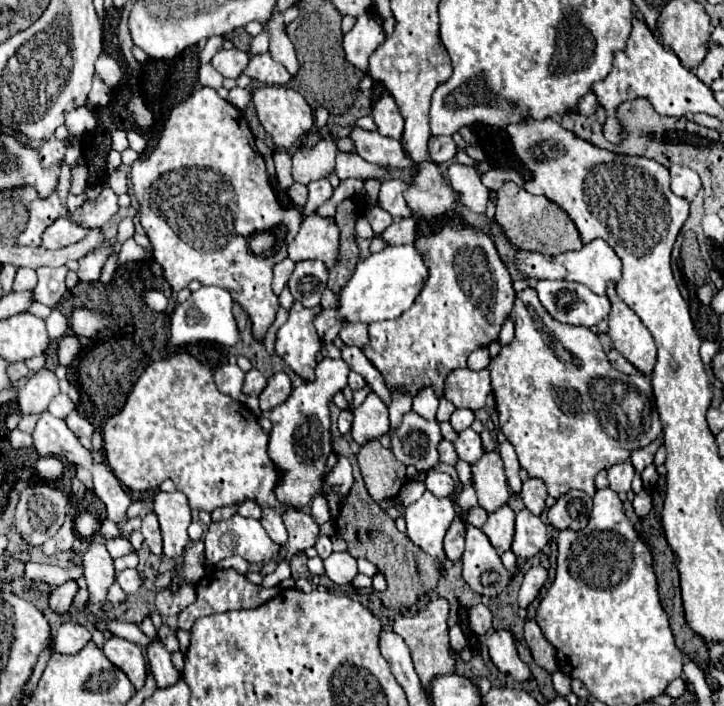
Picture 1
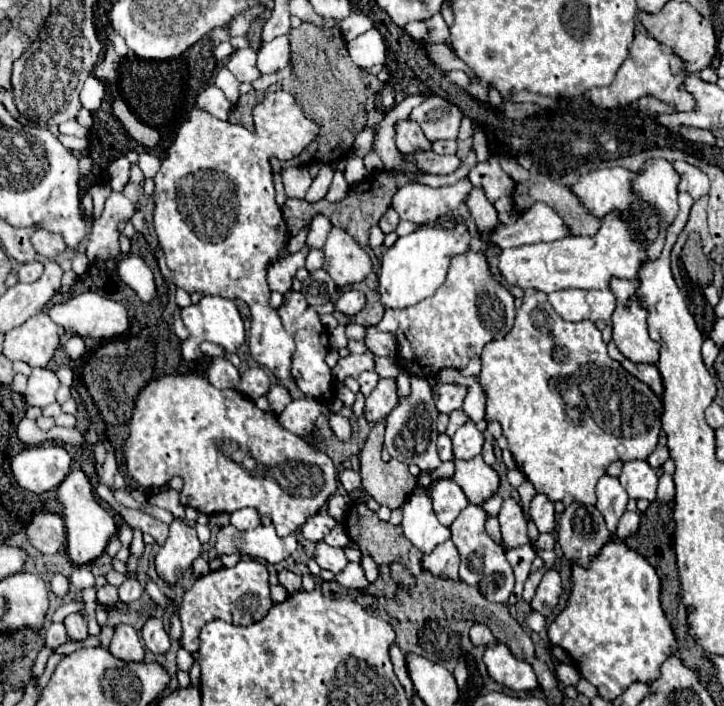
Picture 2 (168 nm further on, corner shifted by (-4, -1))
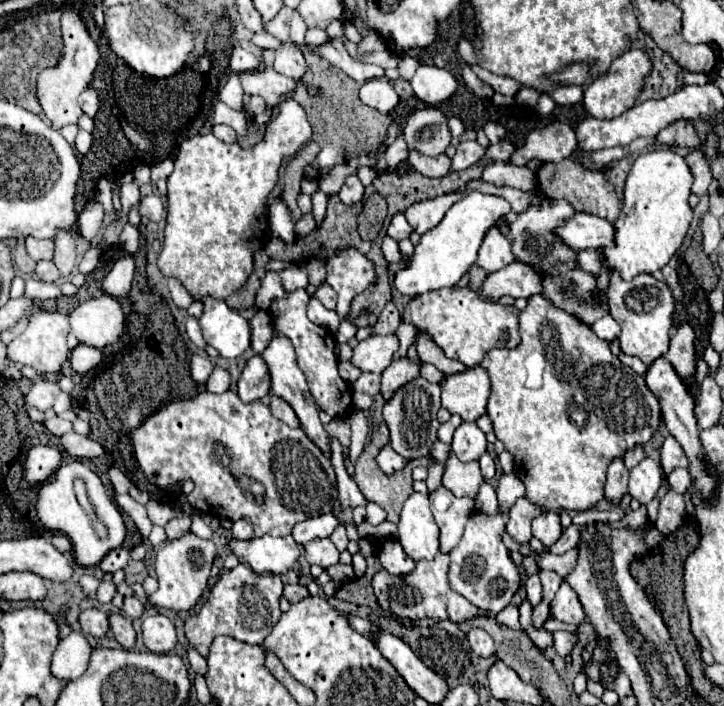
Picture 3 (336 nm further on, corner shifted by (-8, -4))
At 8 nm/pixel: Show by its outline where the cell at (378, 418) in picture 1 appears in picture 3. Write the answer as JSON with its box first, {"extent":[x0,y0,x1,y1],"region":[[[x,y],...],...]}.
{"extent":[381,358,419,400],"region":[[[401,358],[397,362],[391,362],[391,366],[383,372],[381,378],[381,396],[383,400],[391,400],[391,396],[403,388],[403,384],[407,384],[409,380],[419,376],[419,366],[409,362],[407,358]]]}

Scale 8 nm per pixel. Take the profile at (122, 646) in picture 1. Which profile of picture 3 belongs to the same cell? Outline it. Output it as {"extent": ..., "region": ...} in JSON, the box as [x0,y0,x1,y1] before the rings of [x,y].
{"extent":[109,614,135,650],"region":[[[111,614],[109,616],[109,626],[115,634],[115,640],[125,648],[125,650],[131,650],[135,646],[135,630],[131,626],[131,622],[125,618],[125,616],[119,616],[119,614]]]}

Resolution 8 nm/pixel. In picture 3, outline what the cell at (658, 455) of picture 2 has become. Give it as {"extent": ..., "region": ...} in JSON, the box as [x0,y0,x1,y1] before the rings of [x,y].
{"extent":[659,436,689,476],"region":[[[667,436],[665,438],[663,448],[661,448],[661,460],[659,462],[661,462],[661,468],[663,468],[665,476],[669,476],[671,470],[677,468],[677,466],[683,466],[683,468],[689,466],[683,448],[679,446],[679,442],[673,436]]]}

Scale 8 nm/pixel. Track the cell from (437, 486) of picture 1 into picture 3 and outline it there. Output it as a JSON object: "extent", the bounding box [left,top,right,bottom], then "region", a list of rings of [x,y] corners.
{"extent":[429,486,475,552],"region":[[[443,486],[431,492],[429,500],[431,500],[431,512],[441,530],[441,552],[451,552],[461,540],[469,516],[475,512],[473,500],[457,498]]]}

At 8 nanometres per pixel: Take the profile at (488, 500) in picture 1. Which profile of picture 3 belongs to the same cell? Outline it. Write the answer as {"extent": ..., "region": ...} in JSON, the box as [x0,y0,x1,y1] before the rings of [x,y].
{"extent":[443,452,483,498],"region":[[[451,452],[445,474],[443,474],[443,486],[451,490],[455,496],[469,496],[475,498],[479,494],[479,488],[483,484],[483,474],[479,468],[479,462],[461,462]]]}

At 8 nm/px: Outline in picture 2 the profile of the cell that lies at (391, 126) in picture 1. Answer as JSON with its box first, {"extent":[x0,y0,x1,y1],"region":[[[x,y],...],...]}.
{"extent":[397,119,431,155],"region":[[[405,119],[397,123],[397,149],[403,155],[413,155],[419,151],[429,151],[431,143],[423,137],[423,131],[415,125],[415,121]]]}

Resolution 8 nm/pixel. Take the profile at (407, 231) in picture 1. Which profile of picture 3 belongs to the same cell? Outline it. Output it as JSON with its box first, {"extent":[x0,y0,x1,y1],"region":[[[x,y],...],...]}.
{"extent":[555,212,615,250],"region":[[[583,212],[563,220],[563,224],[555,228],[555,236],[573,250],[611,246],[613,232],[615,228],[611,222]]]}

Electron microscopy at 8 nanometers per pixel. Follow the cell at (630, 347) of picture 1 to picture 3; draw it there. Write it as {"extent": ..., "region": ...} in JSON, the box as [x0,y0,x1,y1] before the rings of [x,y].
{"extent":[607,272,675,366],"region":[[[611,272],[611,282],[607,290],[609,314],[621,326],[619,342],[621,350],[629,356],[637,356],[647,366],[663,356],[669,348],[669,328],[671,316],[675,312],[671,290],[665,282],[653,278],[651,274],[639,274],[631,282],[625,282],[617,272]]]}

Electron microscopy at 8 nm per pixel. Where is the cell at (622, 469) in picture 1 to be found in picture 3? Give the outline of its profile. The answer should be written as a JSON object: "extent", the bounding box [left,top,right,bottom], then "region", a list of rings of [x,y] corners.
{"extent":[629,458,663,506],"region":[[[643,458],[635,468],[629,470],[629,494],[637,502],[647,506],[657,496],[661,478],[663,478],[663,472],[659,462],[651,458]]]}

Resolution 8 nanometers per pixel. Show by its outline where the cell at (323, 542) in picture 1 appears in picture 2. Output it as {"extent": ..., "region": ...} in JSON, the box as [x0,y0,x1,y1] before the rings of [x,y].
{"extent":[323,527,349,547],"region":[[[335,527],[323,541],[325,541],[327,545],[331,545],[331,547],[345,547],[345,545],[349,543],[347,529],[345,529],[345,527]]]}

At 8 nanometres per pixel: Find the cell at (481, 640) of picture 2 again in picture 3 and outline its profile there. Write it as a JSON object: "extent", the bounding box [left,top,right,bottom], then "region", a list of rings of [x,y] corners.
{"extent":[467,628,495,658],"region":[[[471,628],[467,634],[467,640],[469,640],[471,650],[481,658],[489,658],[495,652],[493,638],[483,628]]]}

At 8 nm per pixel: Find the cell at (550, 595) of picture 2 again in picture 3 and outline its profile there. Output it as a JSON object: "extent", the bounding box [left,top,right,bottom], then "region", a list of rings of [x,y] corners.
{"extent":[551,582,585,624],"region":[[[567,582],[561,584],[561,588],[557,590],[551,602],[551,618],[567,624],[579,624],[585,618],[583,606]]]}

